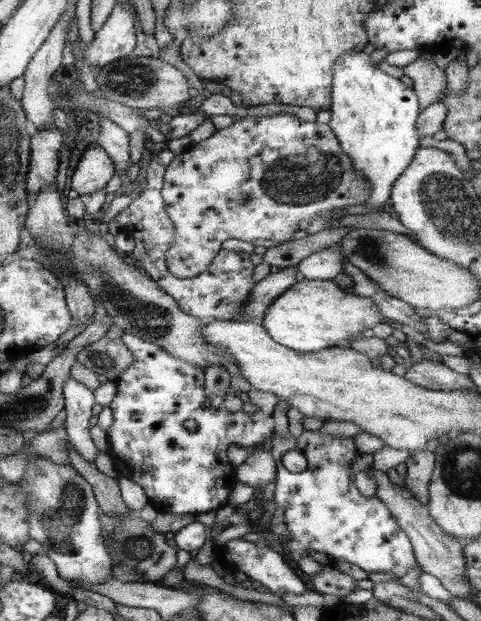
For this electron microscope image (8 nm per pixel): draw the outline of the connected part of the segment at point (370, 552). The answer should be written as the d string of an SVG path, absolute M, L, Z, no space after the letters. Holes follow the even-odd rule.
M307 430L298 437L276 436L269 453L275 458L277 475L274 500L284 508L288 538L280 538L295 560L309 556L307 548L323 552L330 560L341 558L366 572L386 572L402 577L416 568L412 546L406 531L400 528L387 505L377 496L364 498L354 486L350 464L356 456L353 437L330 436L319 430ZM288 450L301 452L308 461L306 470L289 474L279 461Z

